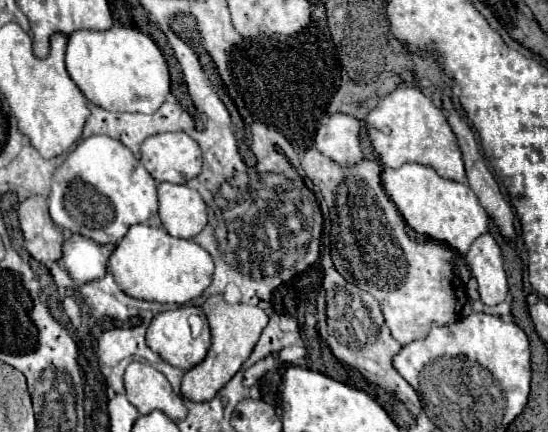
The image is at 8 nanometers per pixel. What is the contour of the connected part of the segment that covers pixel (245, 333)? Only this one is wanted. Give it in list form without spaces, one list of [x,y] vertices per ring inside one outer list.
[[[212,295],[206,299],[206,303],[202,305],[210,331],[212,331],[212,347],[206,355],[206,359],[192,367],[190,371],[186,371],[184,379],[182,379],[182,395],[194,403],[204,403],[210,401],[234,375],[236,371],[242,367],[242,363],[250,357],[262,329],[268,323],[268,315],[260,309],[260,307],[252,307],[252,305],[244,305],[244,303],[236,303],[230,305],[224,301],[222,295]]]

